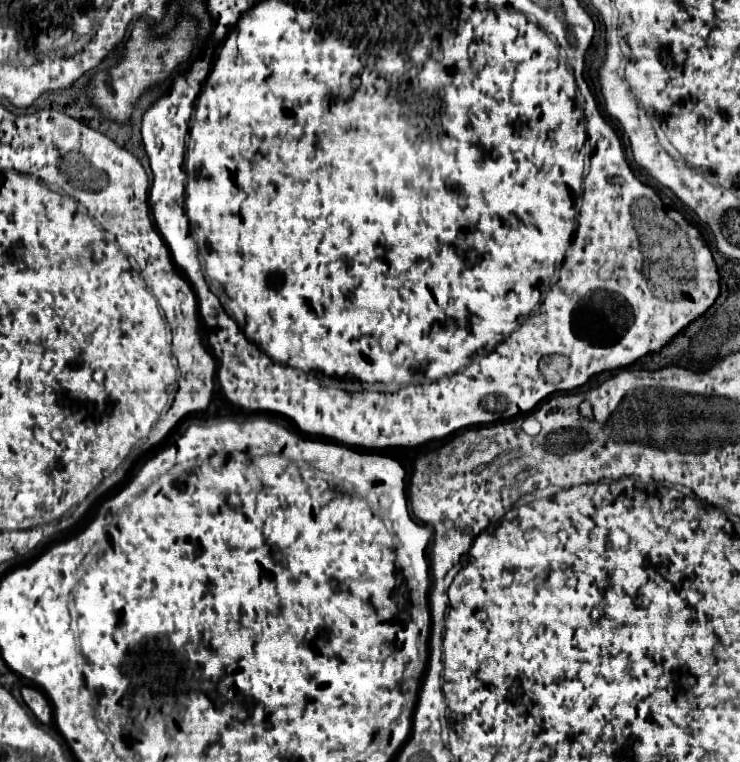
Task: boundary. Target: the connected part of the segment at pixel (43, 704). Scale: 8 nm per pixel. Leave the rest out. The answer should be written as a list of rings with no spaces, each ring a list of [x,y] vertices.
[[[24,686],[22,688],[22,700],[26,702],[26,706],[32,710],[32,714],[42,724],[48,724],[52,720],[52,704],[50,704],[50,700],[38,688]]]

